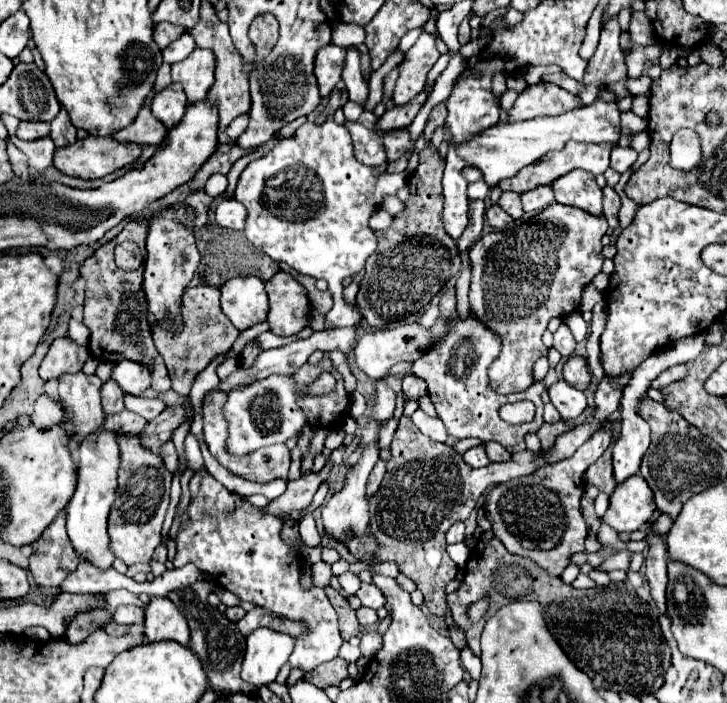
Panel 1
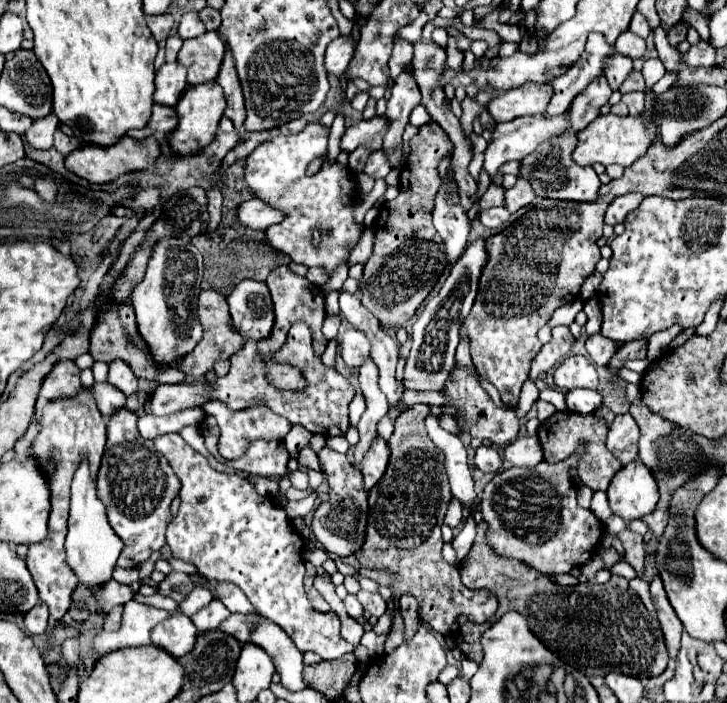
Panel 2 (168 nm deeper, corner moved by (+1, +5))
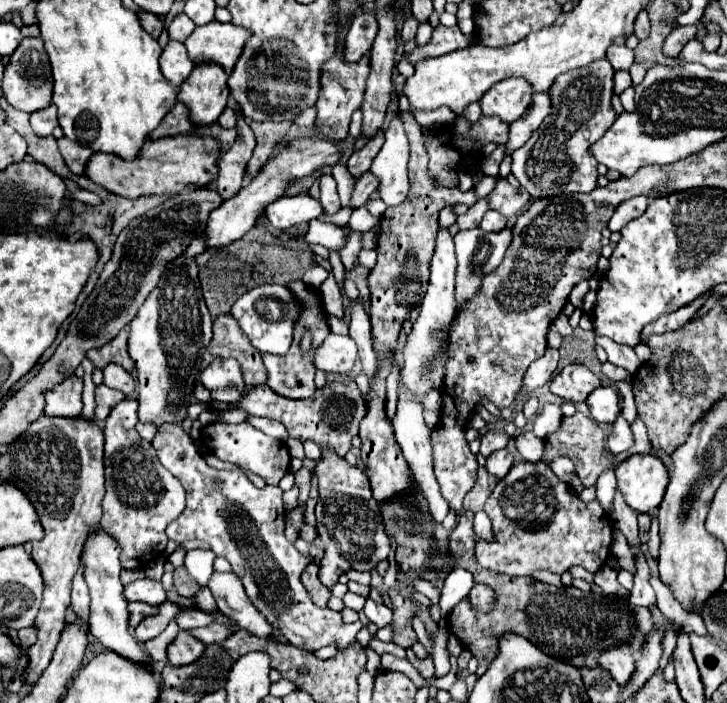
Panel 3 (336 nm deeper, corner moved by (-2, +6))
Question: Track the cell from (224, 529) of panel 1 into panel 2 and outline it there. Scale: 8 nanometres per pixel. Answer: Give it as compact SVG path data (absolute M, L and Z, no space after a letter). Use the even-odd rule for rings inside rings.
M179 433L161 435L153 441L155 449L165 455L183 483L179 511L167 525L167 545L173 557L193 563L207 579L235 583L257 613L287 631L299 651L319 653L327 661L353 651L351 643L339 633L339 617L335 613L315 611L305 595L305 543L293 525L289 525L279 501L271 495L259 495L255 487L239 475L213 469Z

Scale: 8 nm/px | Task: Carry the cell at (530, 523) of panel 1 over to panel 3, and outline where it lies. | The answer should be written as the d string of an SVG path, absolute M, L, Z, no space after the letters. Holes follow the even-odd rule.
M518 462L498 480L484 512L494 528L492 540L476 536L476 558L482 568L508 576L530 576L536 570L562 574L572 566L598 572L610 554L610 522L600 502L582 502L544 462Z

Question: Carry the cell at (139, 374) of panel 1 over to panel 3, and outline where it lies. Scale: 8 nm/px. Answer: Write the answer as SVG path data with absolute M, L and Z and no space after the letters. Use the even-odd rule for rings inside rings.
M108 364L104 368L104 384L114 388L114 390L124 392L126 396L130 396L134 392L134 388L136 388L134 378L130 376L130 372L122 370L122 366L116 366L116 364Z

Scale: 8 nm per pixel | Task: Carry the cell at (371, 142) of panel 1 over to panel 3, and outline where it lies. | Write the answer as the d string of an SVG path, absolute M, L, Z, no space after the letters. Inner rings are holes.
M378 134L374 136L362 150L356 150L350 158L348 158L348 170L354 178L358 178L360 174L368 172L370 170L370 164L374 160L374 156L378 154L380 146L384 144L384 134Z

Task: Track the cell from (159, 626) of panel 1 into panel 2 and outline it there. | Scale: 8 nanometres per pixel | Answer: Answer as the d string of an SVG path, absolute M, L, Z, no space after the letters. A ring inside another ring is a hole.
M175 613L169 619L165 619L165 623L159 623L153 631L151 631L151 641L155 647L161 647L163 651L167 651L169 655L173 655L175 659L187 655L197 639L197 629L191 623L189 617Z

